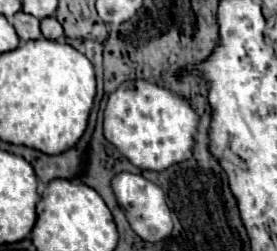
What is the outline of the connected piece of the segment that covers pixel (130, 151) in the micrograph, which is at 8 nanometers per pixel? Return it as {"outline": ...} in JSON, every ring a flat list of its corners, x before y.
{"outline":[[147,80,123,82,107,102,104,110,105,138,137,168,163,172,179,160,189,160,195,146,199,114,191,98,179,96]]}

